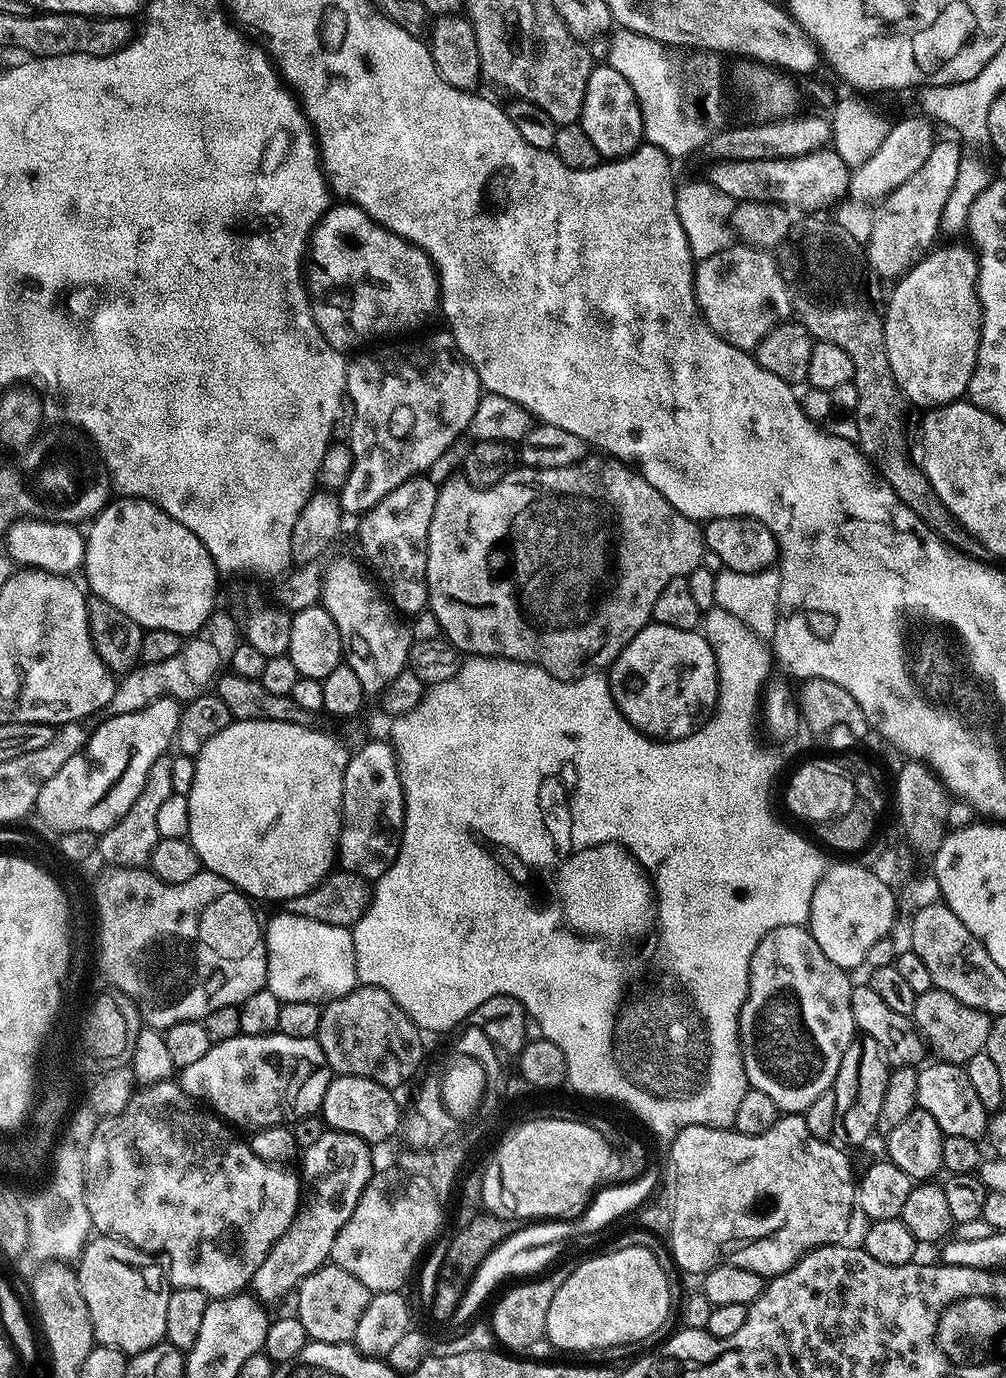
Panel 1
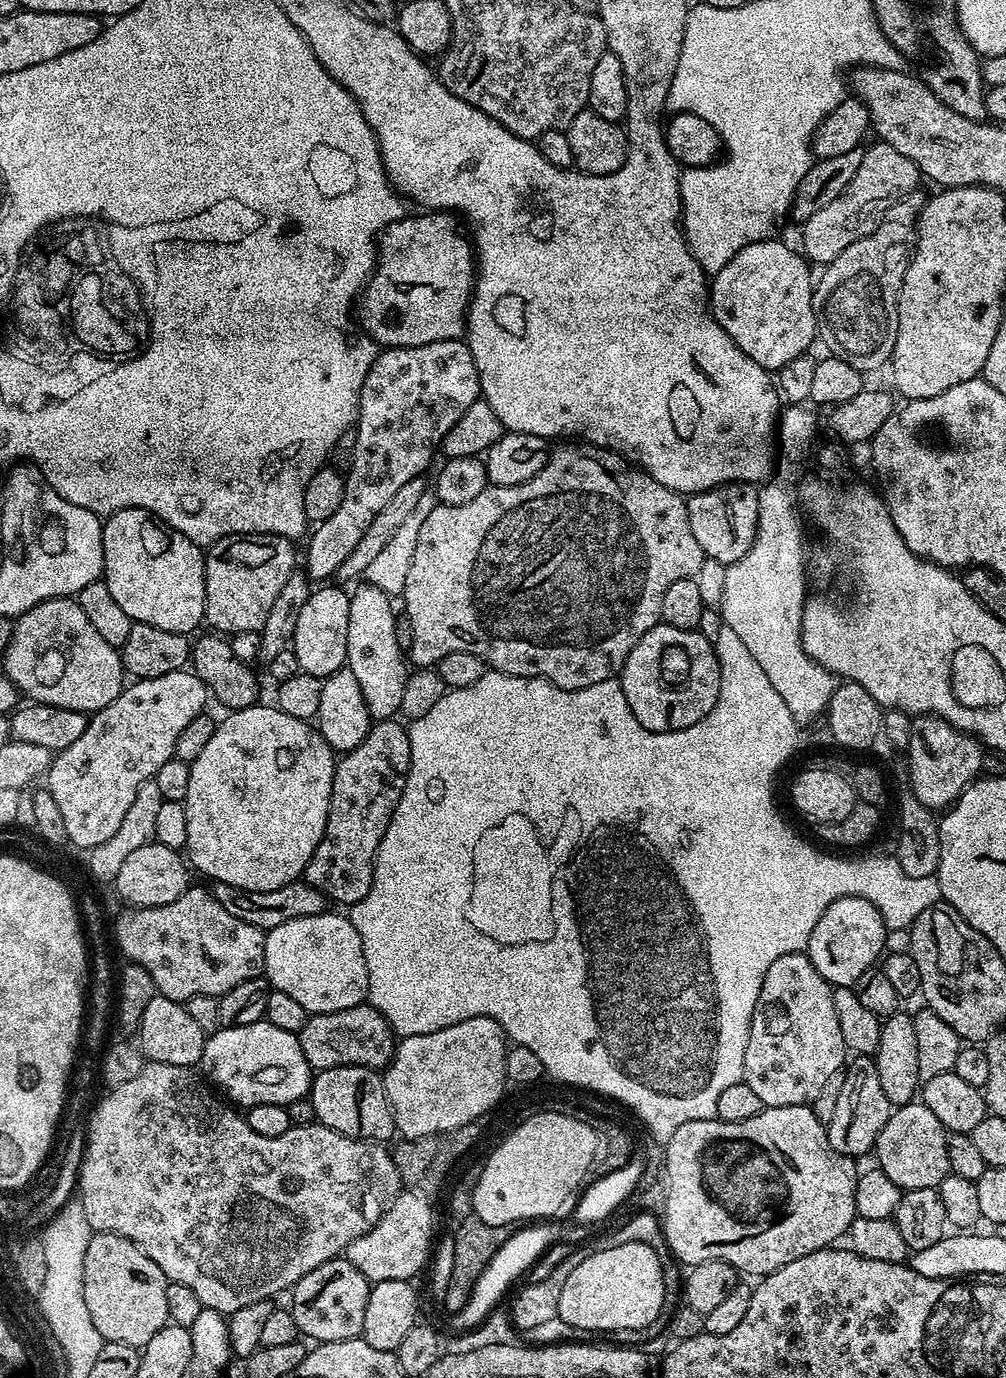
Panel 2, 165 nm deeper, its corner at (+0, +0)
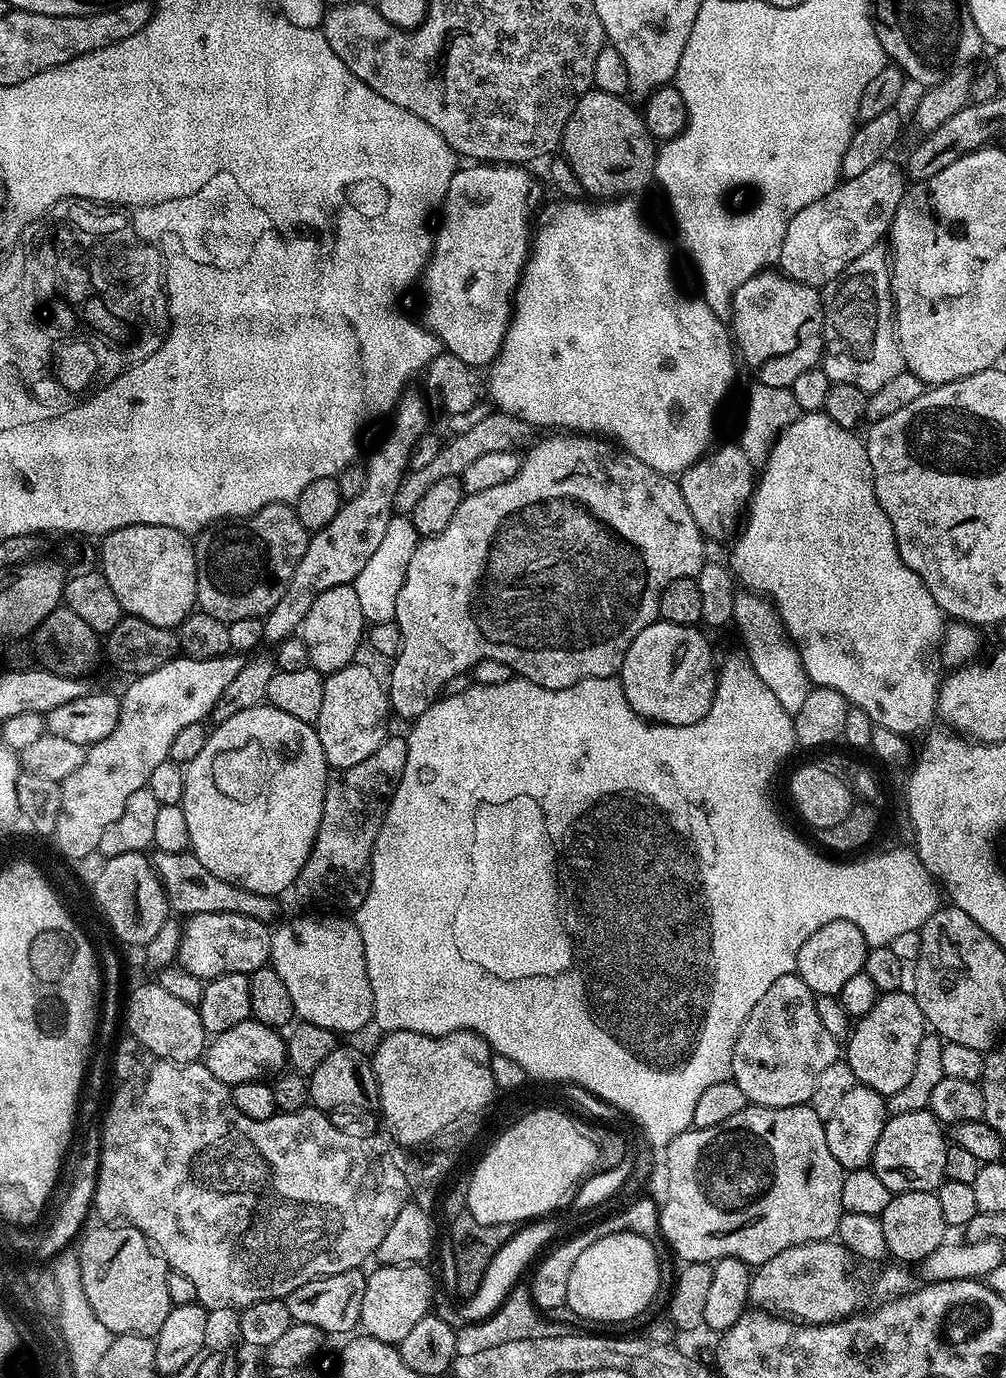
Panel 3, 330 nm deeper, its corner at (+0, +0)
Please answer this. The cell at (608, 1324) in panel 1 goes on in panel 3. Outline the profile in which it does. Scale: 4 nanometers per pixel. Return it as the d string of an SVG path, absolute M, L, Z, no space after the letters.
M635 1231L606 1234L606 1238L598 1238L574 1262L570 1282L566 1282L566 1308L584 1320L620 1324L642 1315L651 1306L660 1288L660 1279L660 1259L649 1240Z

